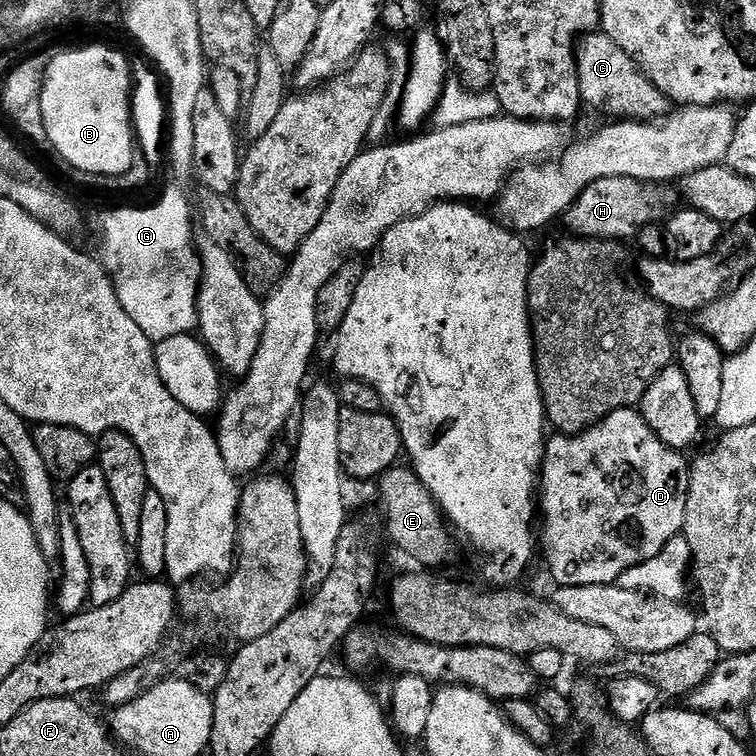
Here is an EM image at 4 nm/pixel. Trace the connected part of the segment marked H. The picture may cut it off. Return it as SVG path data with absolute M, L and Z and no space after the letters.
M629 176L598 178L586 186L586 190L582 190L579 198L568 207L562 224L568 227L565 229L571 235L582 236L585 240L631 241L644 226L663 221L673 211L672 196L664 188L667 187L656 187Z

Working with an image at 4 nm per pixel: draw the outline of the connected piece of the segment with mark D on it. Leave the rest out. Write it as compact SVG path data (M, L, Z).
M623 408L614 410L605 420L598 421L593 428L587 428L578 436L566 436L556 434L547 441L544 450L544 466L542 469L542 491L538 496L538 512L544 516L544 529L541 527L538 532L538 544L544 548L544 560L548 563L548 568L552 571L552 576L557 581L559 587L566 586L602 586L603 584L616 584L626 570L654 558L675 536L681 535L684 530L684 519L686 518L686 498L688 497L688 474L690 471L689 461L683 460L681 453L677 449L666 446L650 430L650 426L645 422L636 408Z

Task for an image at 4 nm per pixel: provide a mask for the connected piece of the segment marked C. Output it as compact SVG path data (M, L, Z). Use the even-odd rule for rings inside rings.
M603 30L589 32L577 43L576 65L578 66L580 97L587 107L589 104L592 108L601 108L606 115L612 116L608 118L619 118L624 122L655 122L669 115L668 97L662 94L662 90L658 90L658 86L650 82L650 78L646 78L646 74L634 62L634 58L630 58L630 54L626 54L626 50L622 50L622 46L618 46L618 42L614 42L614 38L610 38Z

